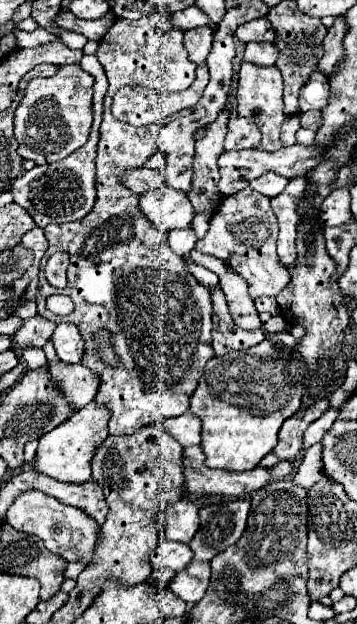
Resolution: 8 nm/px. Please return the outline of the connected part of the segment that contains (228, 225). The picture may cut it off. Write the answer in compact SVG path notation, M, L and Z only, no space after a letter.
M244 188L230 196L230 200L224 200L220 212L210 220L208 234L196 242L196 250L232 264L236 272L248 280L252 298L278 296L278 292L288 286L290 272L278 264L276 236L278 224L274 220L270 200L252 188Z

